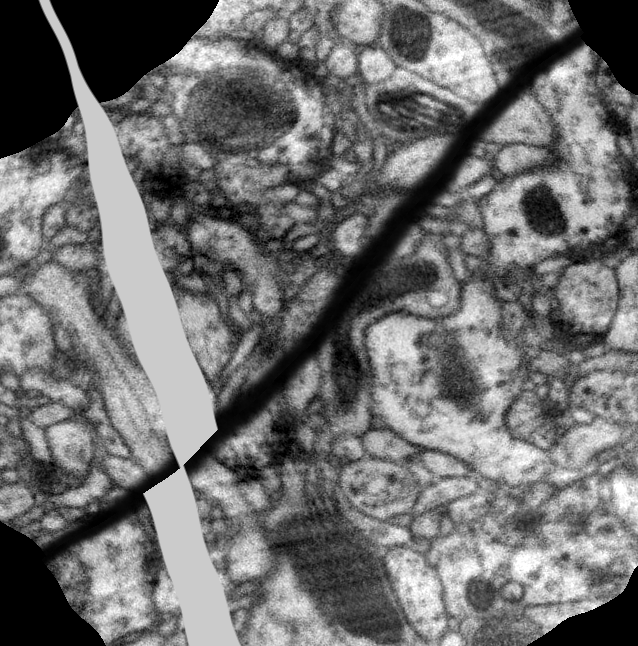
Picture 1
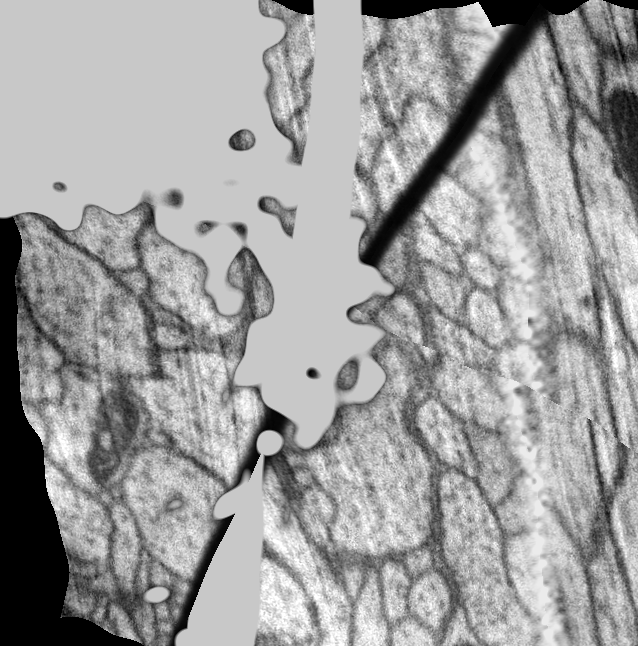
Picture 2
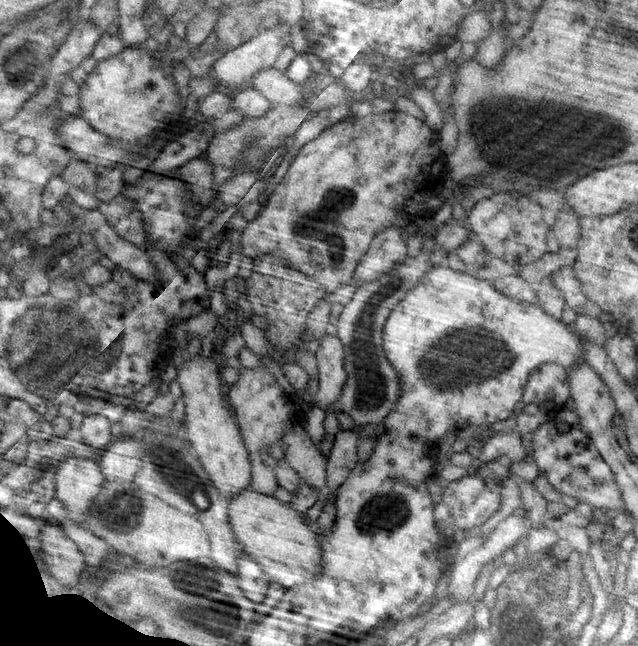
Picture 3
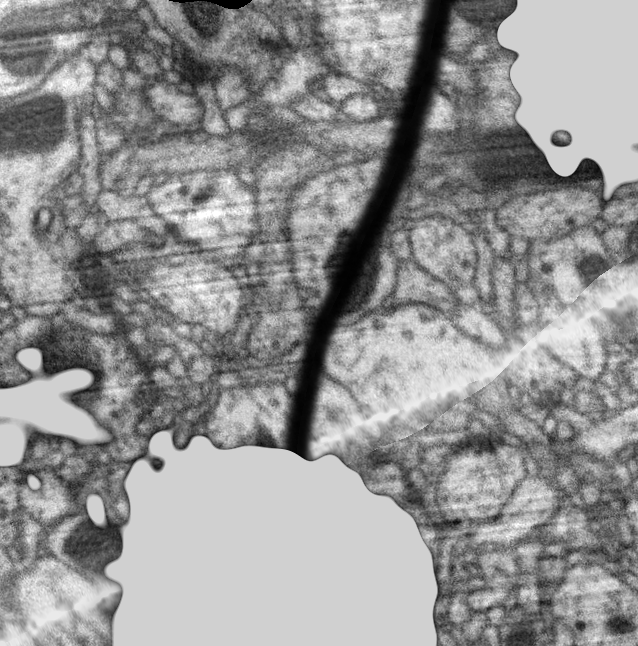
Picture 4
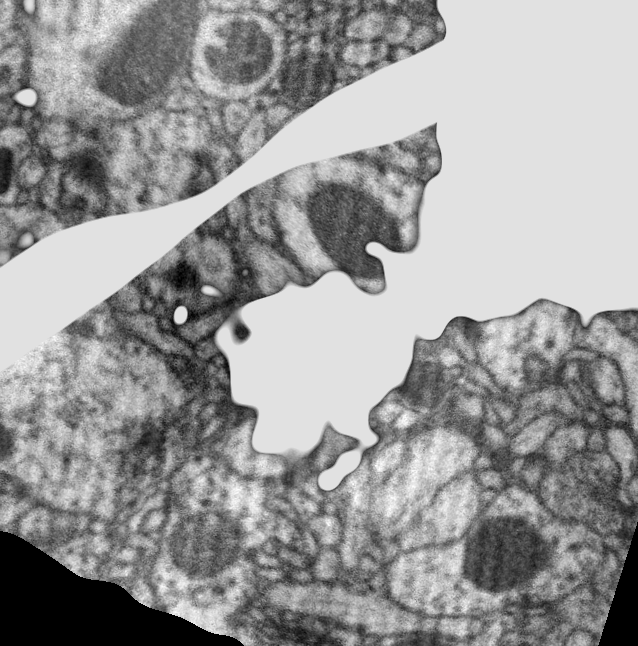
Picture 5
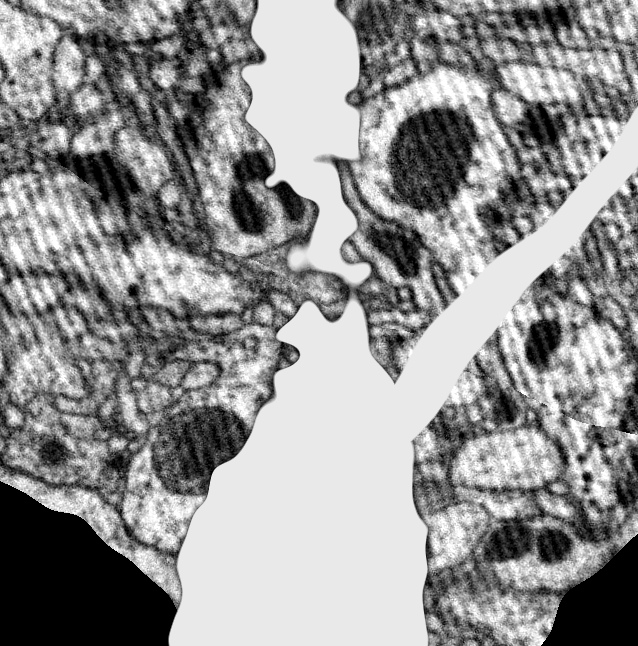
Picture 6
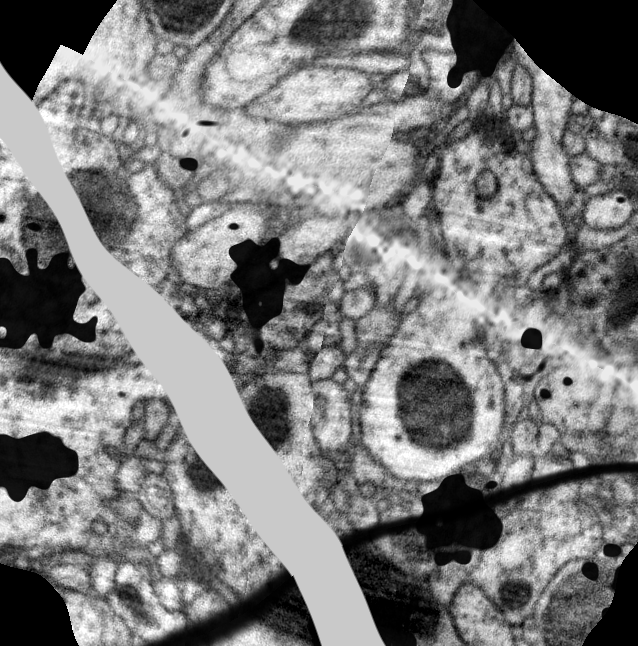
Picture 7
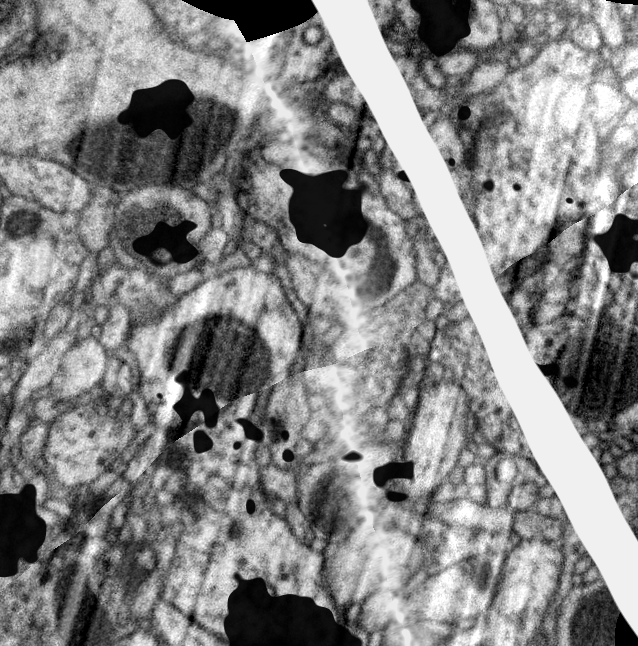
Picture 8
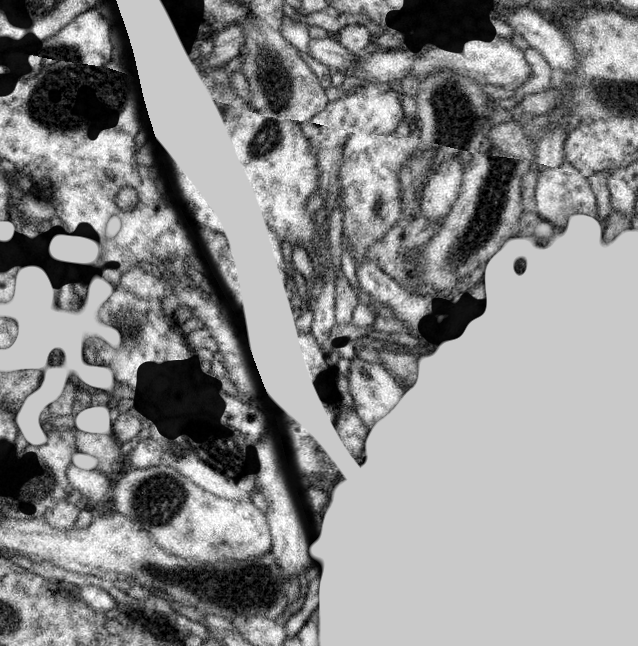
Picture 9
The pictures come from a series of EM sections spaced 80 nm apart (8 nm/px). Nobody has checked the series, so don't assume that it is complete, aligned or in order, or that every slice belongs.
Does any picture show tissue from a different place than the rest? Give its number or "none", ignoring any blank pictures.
2

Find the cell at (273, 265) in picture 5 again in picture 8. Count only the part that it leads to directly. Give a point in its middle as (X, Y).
(323, 298)

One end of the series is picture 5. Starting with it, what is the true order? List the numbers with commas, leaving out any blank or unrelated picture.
5, 7, 8, 6, 3, 1, 4, 9

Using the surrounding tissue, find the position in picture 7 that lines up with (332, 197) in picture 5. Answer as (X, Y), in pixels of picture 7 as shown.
(427, 435)

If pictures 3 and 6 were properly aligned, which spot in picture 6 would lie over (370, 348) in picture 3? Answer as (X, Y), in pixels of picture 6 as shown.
(372, 222)

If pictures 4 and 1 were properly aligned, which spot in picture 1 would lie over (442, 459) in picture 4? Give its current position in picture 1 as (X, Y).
(543, 291)

